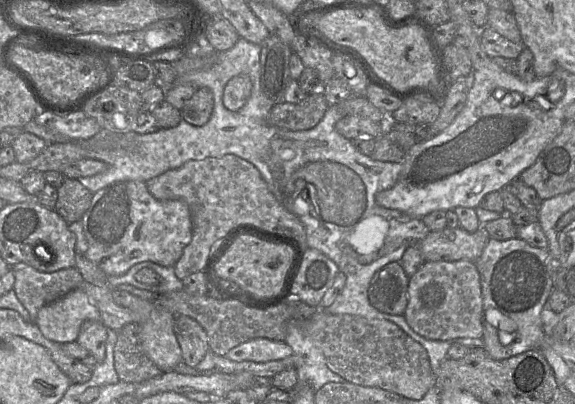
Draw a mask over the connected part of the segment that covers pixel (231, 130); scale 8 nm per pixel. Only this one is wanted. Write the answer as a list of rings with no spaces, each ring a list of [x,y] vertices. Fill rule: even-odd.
[[[240,38],[231,49],[219,52],[210,67],[179,75],[173,82],[174,85],[188,84],[197,88],[207,87],[211,90],[213,94],[213,111],[208,122],[202,126],[194,126],[182,119],[175,127],[166,129],[160,128],[149,134],[138,134],[134,131],[115,133],[101,130],[98,134],[93,136],[103,139],[101,141],[94,141],[93,138],[89,138],[86,141],[69,141],[63,134],[57,131],[51,131],[47,127],[37,124],[33,119],[23,127],[23,131],[42,138],[47,144],[78,142],[86,148],[93,149],[93,151],[95,151],[95,159],[106,163],[107,169],[94,176],[78,179],[82,185],[93,194],[118,182],[147,182],[168,170],[177,169],[192,160],[202,160],[208,157],[221,157],[227,154],[233,154],[249,161],[260,171],[269,189],[278,201],[287,210],[296,215],[304,225],[307,235],[305,247],[316,249],[326,255],[336,263],[339,272],[343,272],[346,275],[347,280],[342,292],[332,305],[322,310],[335,315],[349,314],[369,319],[385,319],[395,323],[427,351],[430,367],[436,380],[440,365],[442,361],[447,358],[447,351],[452,344],[457,343],[466,347],[483,347],[483,339],[454,338],[446,341],[426,339],[417,334],[408,325],[403,315],[392,315],[377,310],[370,304],[368,297],[369,286],[374,274],[391,262],[400,262],[407,248],[410,246],[410,242],[406,241],[389,254],[373,261],[366,260],[366,256],[378,252],[383,246],[389,229],[389,220],[409,221],[411,218],[415,218],[399,210],[381,207],[376,203],[376,195],[379,192],[390,189],[396,184],[403,167],[402,163],[374,160],[370,156],[360,153],[351,140],[340,135],[336,131],[335,125],[340,119],[346,117],[341,104],[330,106],[322,120],[314,128],[309,130],[290,131],[268,124],[267,117],[274,104],[261,90],[260,53],[261,45]],[[239,74],[249,76],[252,83],[251,94],[240,109],[231,111],[223,104],[223,92],[227,82],[232,77]],[[364,230],[368,230],[372,235],[376,235],[376,239],[368,237],[365,241],[361,241],[359,234]]]

